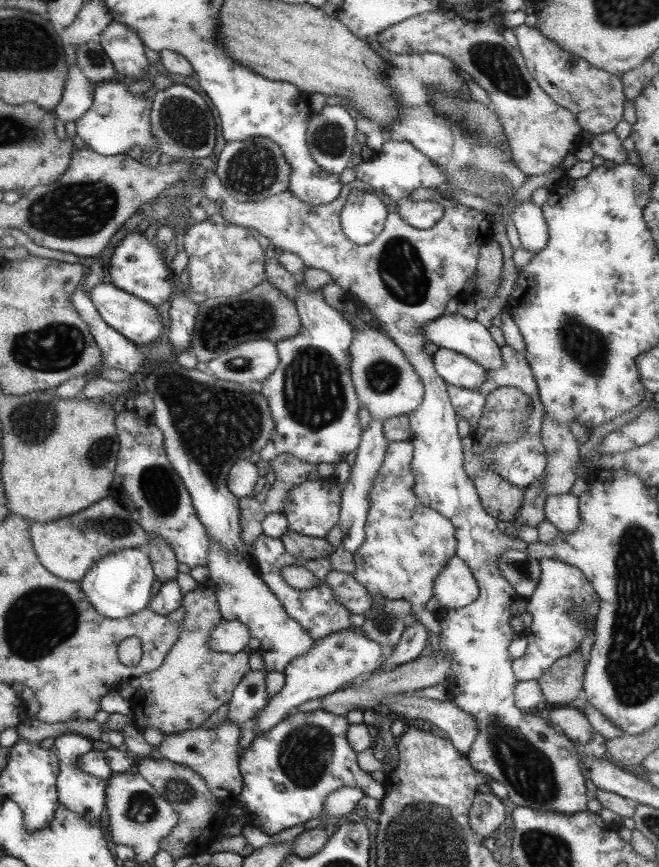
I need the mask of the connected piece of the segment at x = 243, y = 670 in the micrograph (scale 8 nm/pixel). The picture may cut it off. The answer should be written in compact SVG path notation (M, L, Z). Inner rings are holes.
M197 584L182 596L185 614L180 621L177 640L170 646L160 667L138 676L139 686L130 700L132 723L138 730L152 726L167 735L201 727L219 706L229 702L240 678L250 672L245 654L221 654L207 647L209 631L222 620L215 591L215 588L211 590Z

